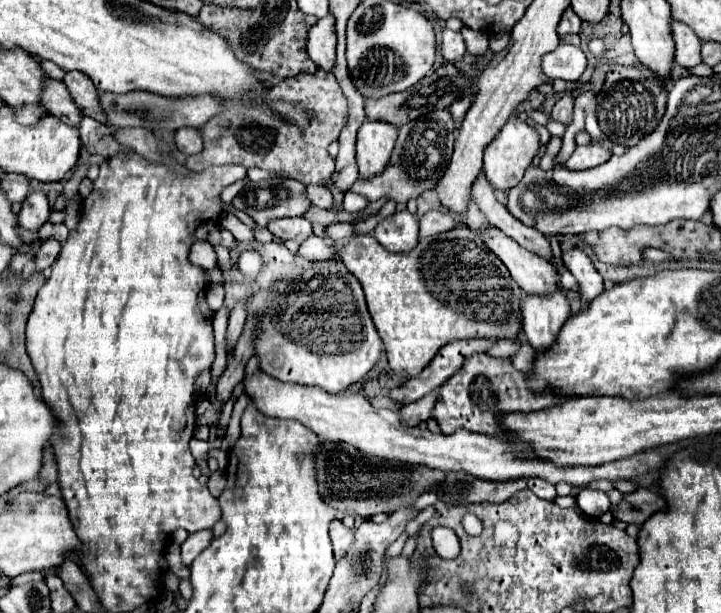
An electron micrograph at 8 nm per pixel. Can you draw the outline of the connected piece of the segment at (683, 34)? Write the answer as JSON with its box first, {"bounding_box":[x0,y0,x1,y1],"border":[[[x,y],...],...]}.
{"bounding_box":[672,21,702,67],"border":[[[672,21],[672,35],[676,41],[676,63],[682,67],[700,65],[702,63],[702,55],[700,55],[702,41],[696,37],[696,33],[684,23]]]}

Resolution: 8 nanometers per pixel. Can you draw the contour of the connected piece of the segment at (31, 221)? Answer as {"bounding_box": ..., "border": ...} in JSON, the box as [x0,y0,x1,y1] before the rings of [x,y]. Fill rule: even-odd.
{"bounding_box":[18,191,50,231],"border":[[[34,191],[30,193],[24,203],[22,209],[18,213],[18,221],[24,229],[28,231],[38,231],[50,217],[50,207],[48,207],[48,199],[44,193]]]}

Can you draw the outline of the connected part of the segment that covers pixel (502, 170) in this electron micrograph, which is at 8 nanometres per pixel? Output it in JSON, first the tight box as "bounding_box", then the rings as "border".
{"bounding_box":[484,117,542,191],"border":[[[510,117],[510,121],[498,133],[498,139],[494,139],[494,143],[490,143],[490,147],[486,147],[484,151],[484,173],[488,181],[500,191],[508,191],[510,187],[516,187],[522,181],[524,171],[530,167],[532,159],[538,155],[540,145],[542,145],[540,135],[532,125],[516,117]]]}

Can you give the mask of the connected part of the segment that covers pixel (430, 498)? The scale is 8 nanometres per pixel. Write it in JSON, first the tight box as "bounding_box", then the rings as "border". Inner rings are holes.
{"bounding_box":[412,491,438,511],"border":[[[426,491],[412,504],[412,507],[422,511],[430,505],[434,505],[438,501],[438,495],[434,491]]]}

